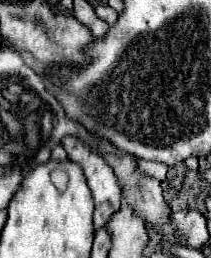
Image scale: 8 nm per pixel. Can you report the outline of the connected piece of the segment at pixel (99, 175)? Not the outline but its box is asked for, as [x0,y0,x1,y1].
[62,136,122,230]

